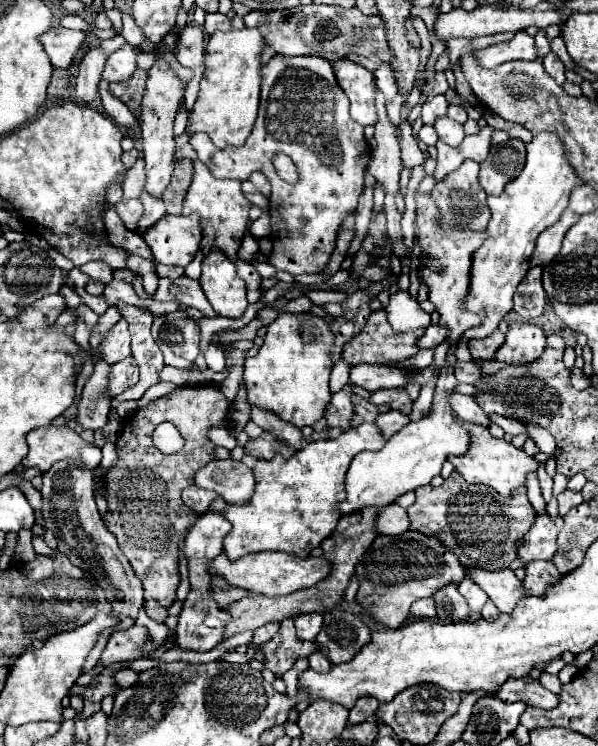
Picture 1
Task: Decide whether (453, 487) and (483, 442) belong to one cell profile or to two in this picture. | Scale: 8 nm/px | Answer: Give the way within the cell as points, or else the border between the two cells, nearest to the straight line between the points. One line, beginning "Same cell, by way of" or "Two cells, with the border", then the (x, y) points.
Two cells, with the border (456, 471), (460, 476), (463, 476), (467, 483), (483, 484), (484, 486), (492, 487), (496, 492), (504, 496), (508, 496), (508, 494), (519, 488)

